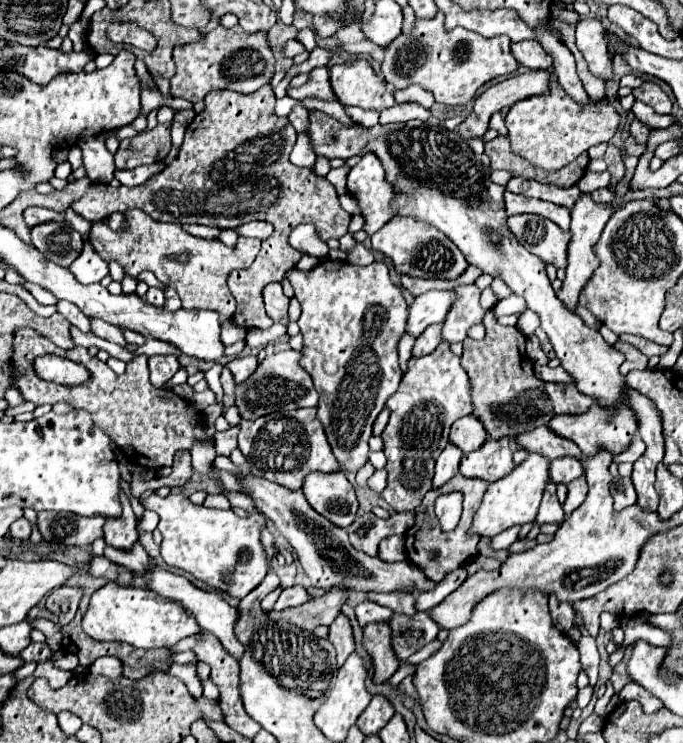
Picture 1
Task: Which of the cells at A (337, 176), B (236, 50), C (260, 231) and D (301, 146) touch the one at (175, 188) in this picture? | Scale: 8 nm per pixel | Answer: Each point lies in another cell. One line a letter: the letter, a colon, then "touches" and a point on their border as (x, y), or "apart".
A: touches (332, 185)
B: touches (235, 91)
C: touches (258, 220)
D: touches (294, 163)

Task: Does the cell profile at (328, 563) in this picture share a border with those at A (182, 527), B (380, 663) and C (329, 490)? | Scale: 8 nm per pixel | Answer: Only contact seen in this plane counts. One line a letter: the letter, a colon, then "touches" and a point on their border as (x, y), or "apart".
A: touches (264, 516)
B: apart
C: touches (318, 513)

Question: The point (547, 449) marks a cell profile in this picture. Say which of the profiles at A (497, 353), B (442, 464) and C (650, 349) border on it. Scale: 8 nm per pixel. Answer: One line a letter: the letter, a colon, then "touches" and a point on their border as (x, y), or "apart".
A: touches (528, 431)
B: apart
C: apart

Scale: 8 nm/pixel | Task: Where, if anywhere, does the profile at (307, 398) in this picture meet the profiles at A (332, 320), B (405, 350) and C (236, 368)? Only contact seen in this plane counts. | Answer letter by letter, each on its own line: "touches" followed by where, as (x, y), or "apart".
A: touches (310, 378)
B: apart
C: touches (250, 375)

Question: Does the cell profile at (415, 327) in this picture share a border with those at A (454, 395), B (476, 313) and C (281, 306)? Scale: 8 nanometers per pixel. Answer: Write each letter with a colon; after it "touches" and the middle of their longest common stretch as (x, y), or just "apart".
A: apart
B: touches (449, 306)
C: apart

